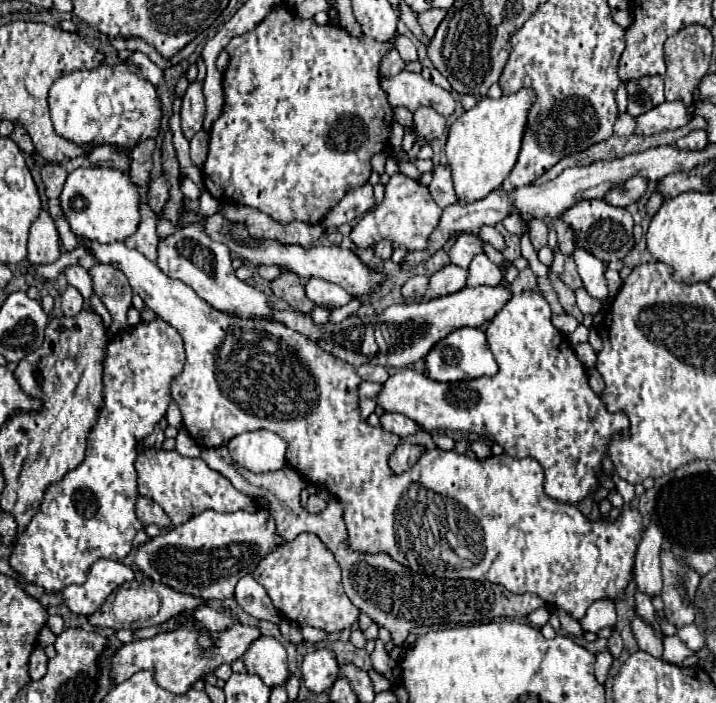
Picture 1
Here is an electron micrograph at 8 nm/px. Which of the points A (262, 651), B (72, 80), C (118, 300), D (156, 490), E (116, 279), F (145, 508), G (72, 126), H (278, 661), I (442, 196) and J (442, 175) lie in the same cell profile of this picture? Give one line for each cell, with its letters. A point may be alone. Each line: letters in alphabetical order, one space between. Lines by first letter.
A H
B G
C E
D
F
I J

